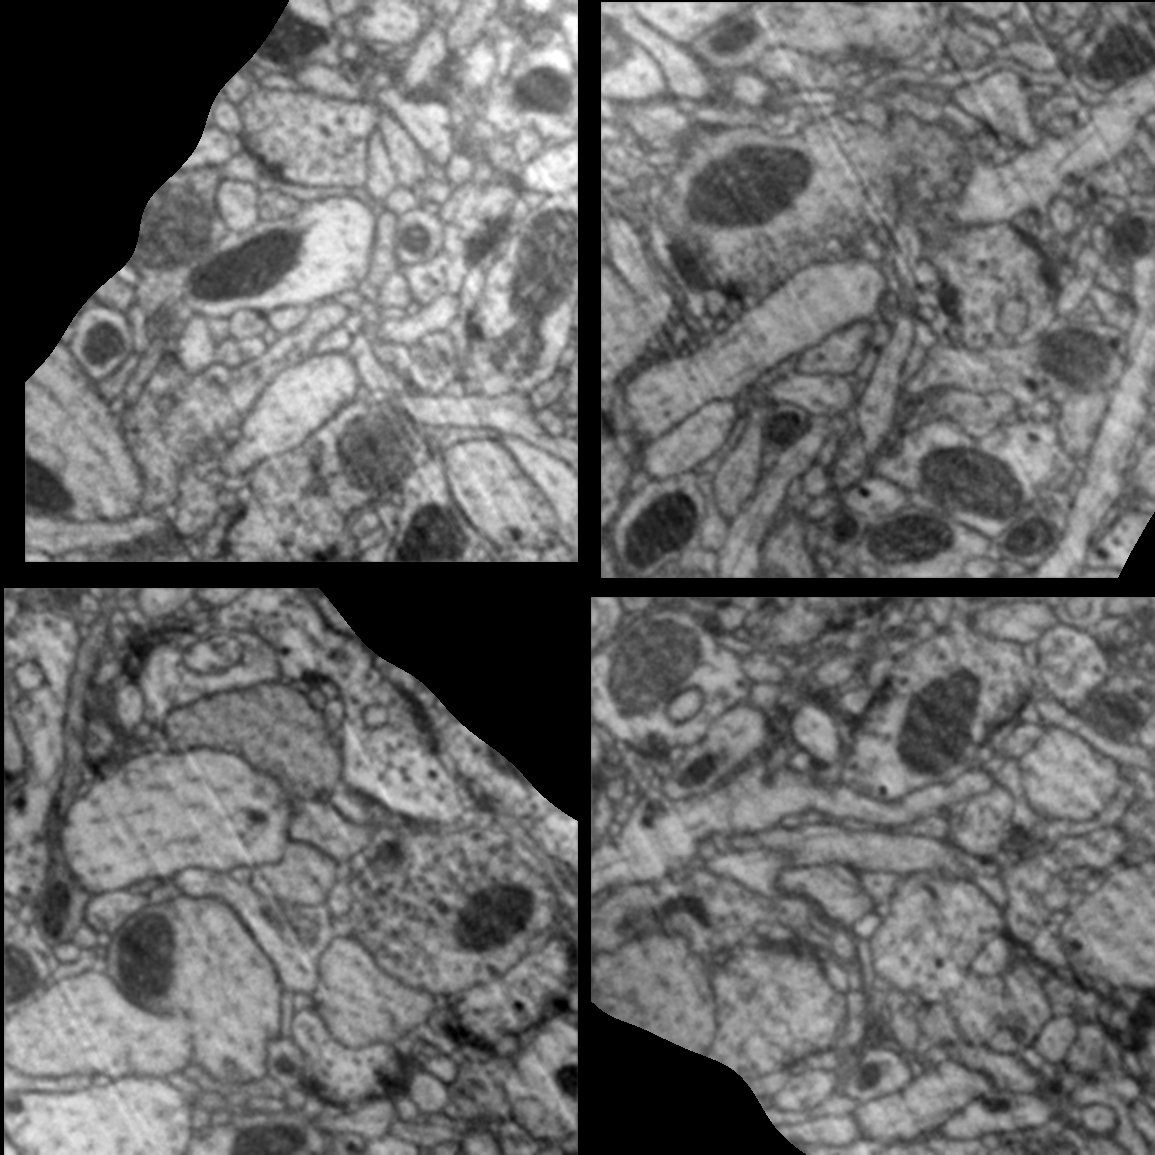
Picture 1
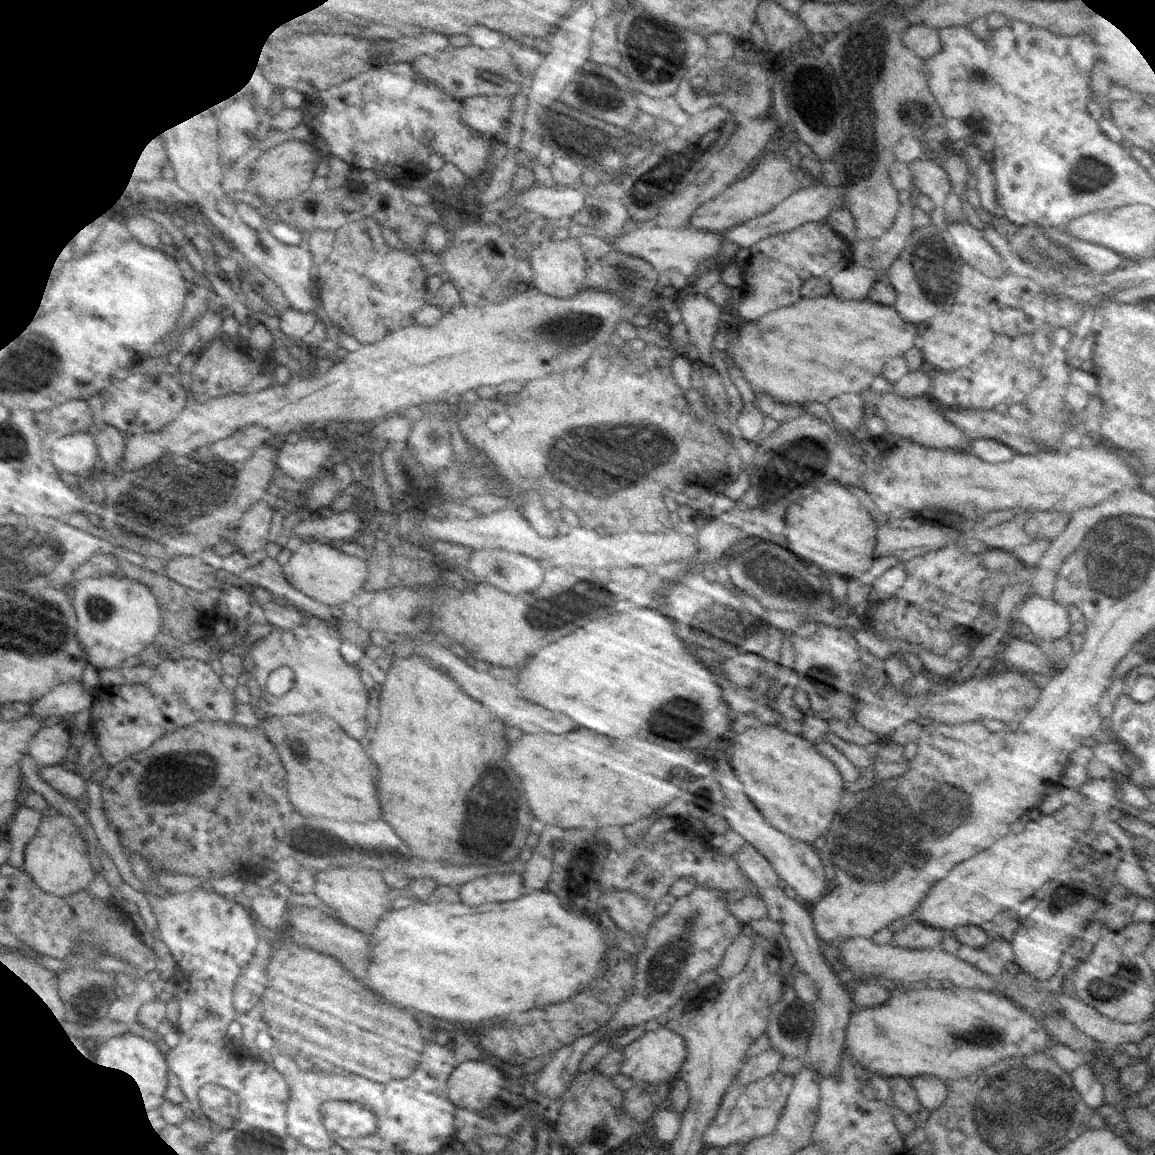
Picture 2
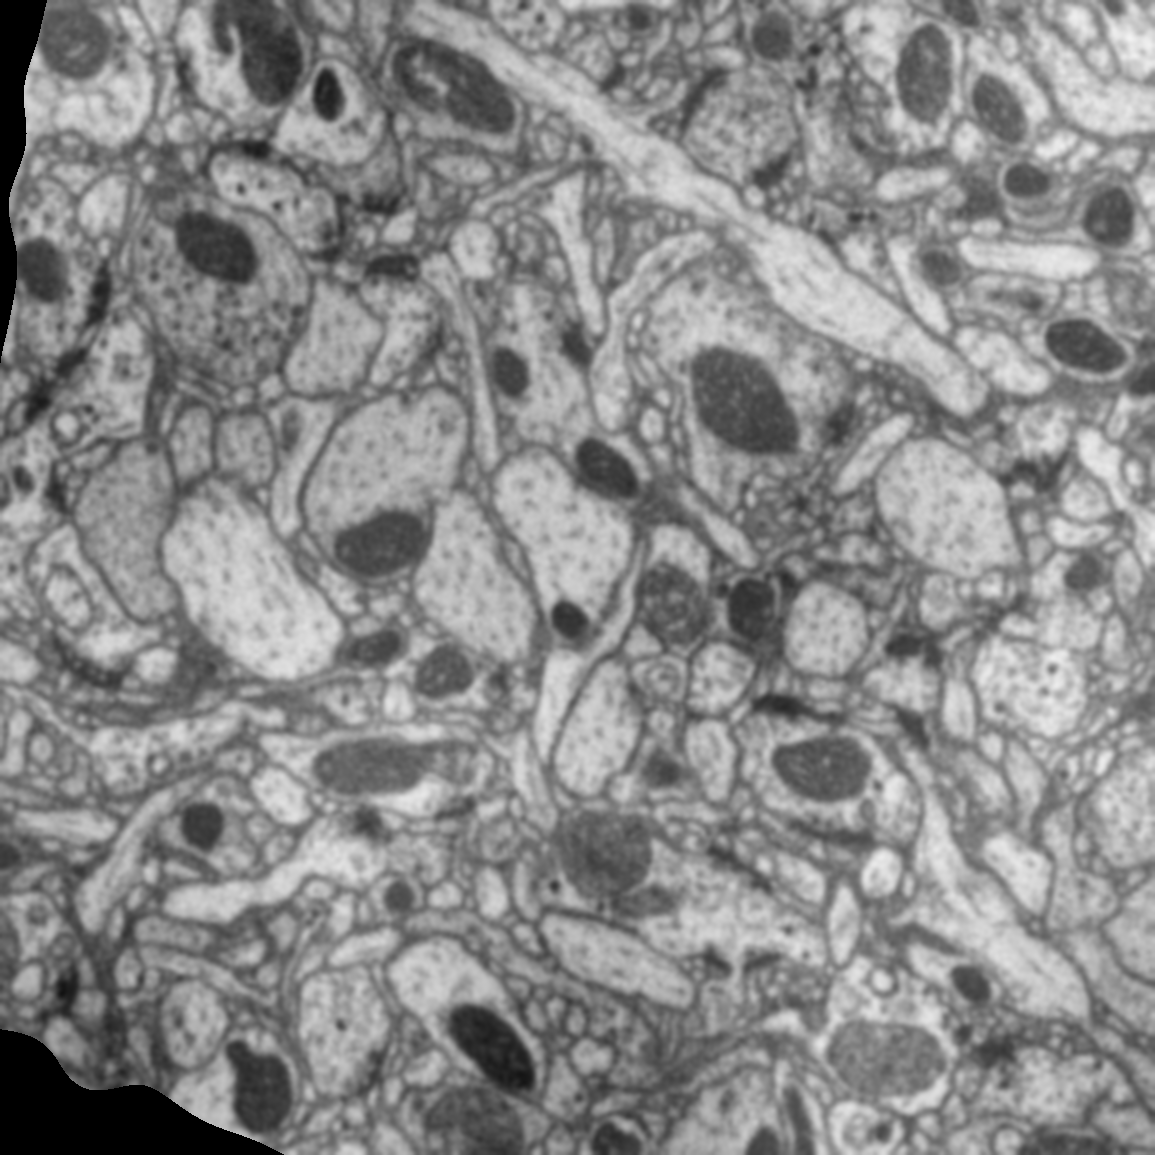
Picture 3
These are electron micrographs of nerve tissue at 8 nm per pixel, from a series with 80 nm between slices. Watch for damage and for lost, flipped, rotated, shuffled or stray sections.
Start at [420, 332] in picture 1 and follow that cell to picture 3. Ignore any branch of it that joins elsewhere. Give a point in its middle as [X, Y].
[491, 893]

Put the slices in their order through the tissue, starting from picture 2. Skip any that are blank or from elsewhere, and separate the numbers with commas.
2, 3, 1

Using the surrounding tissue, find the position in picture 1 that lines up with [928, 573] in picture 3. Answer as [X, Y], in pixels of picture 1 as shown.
[1081, 891]

